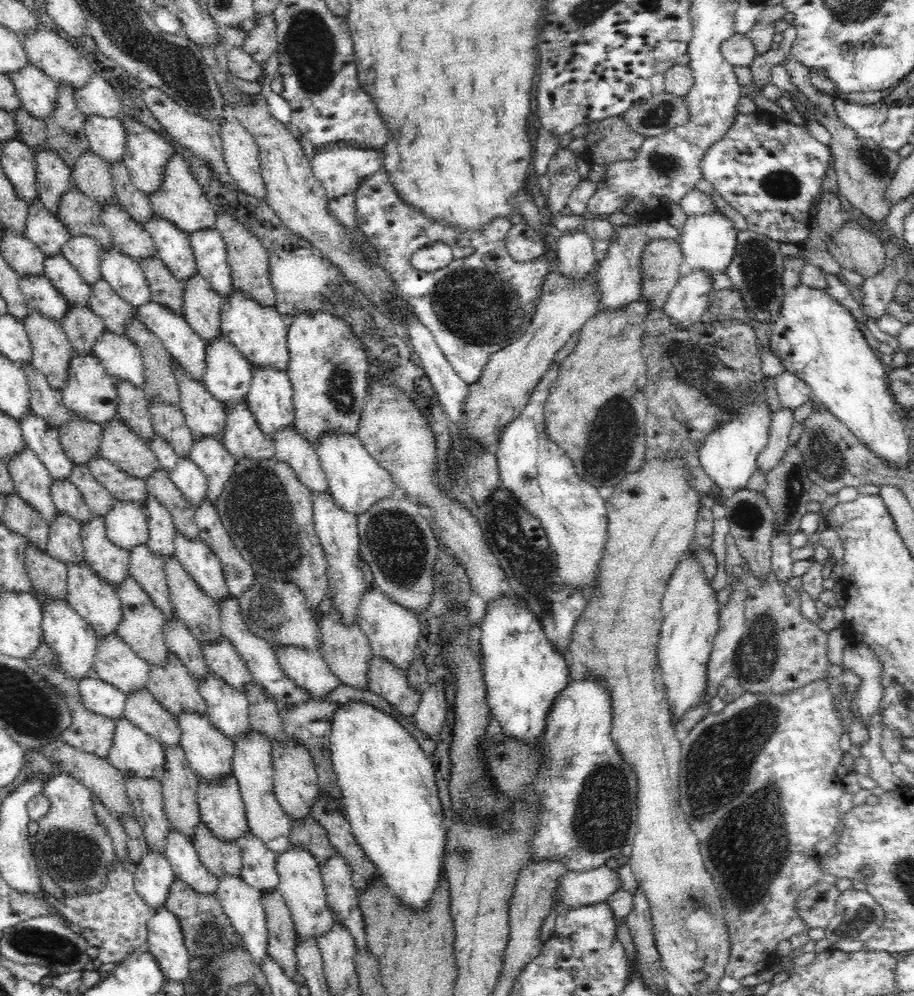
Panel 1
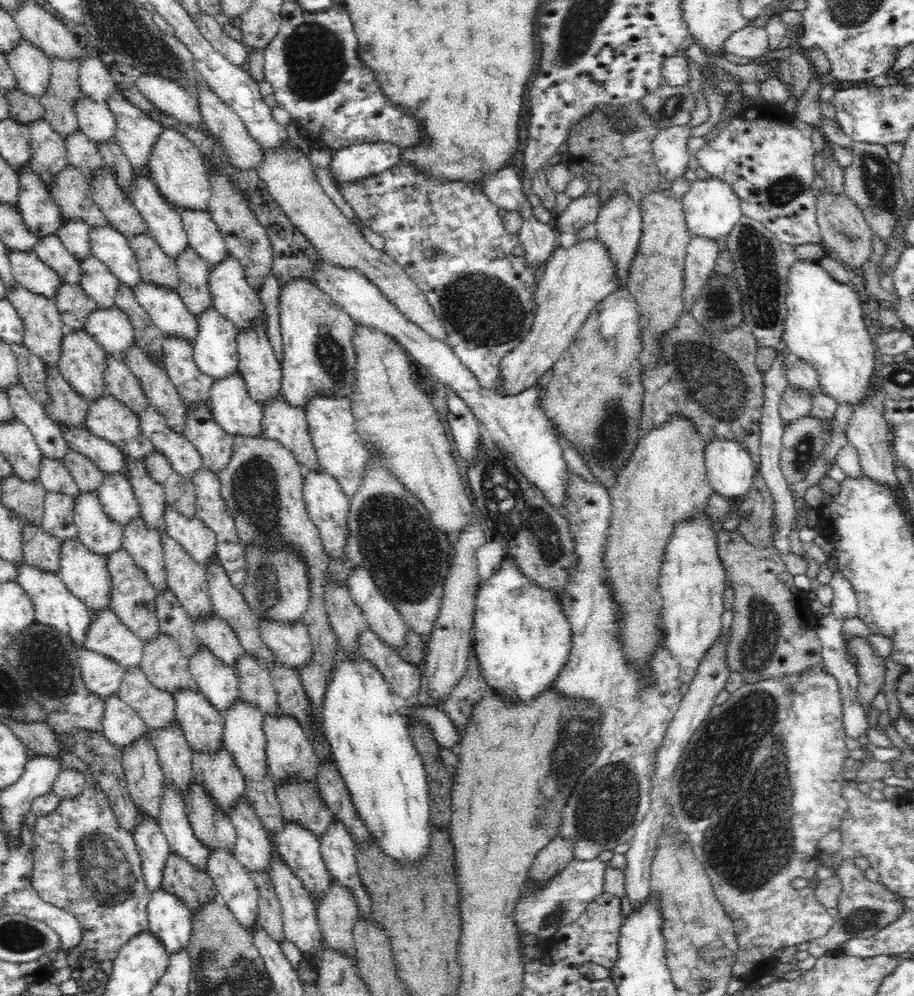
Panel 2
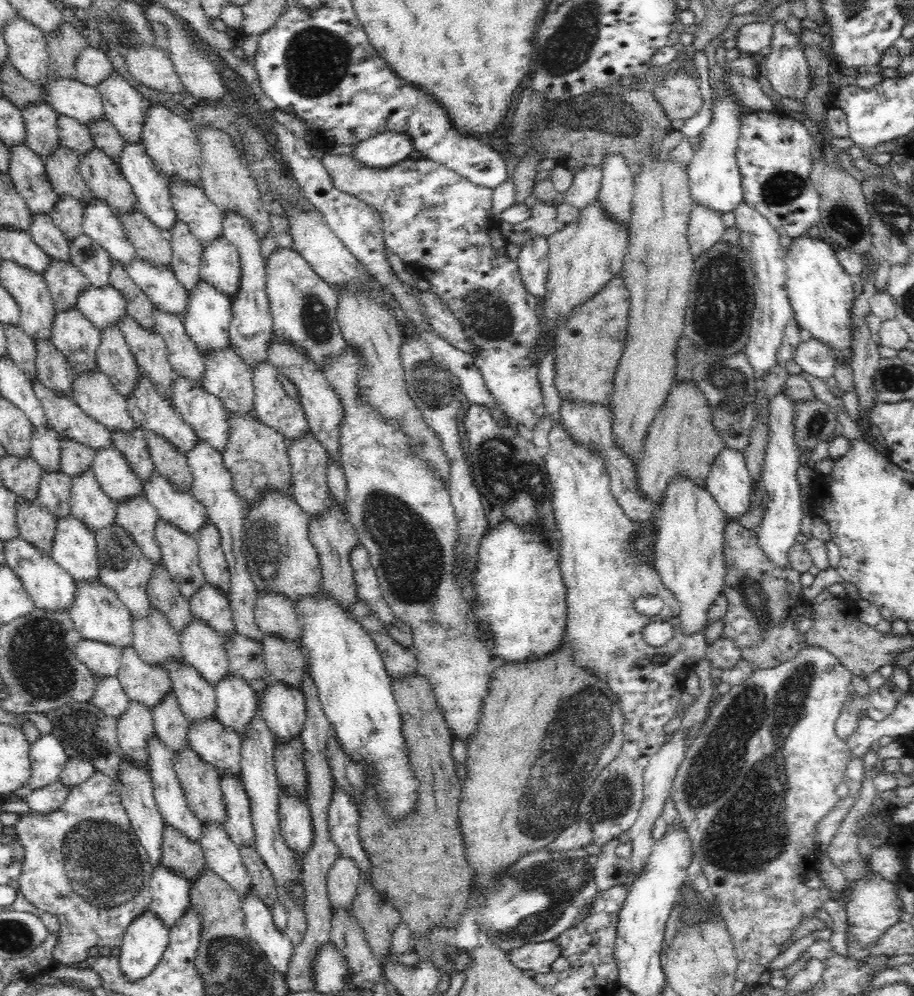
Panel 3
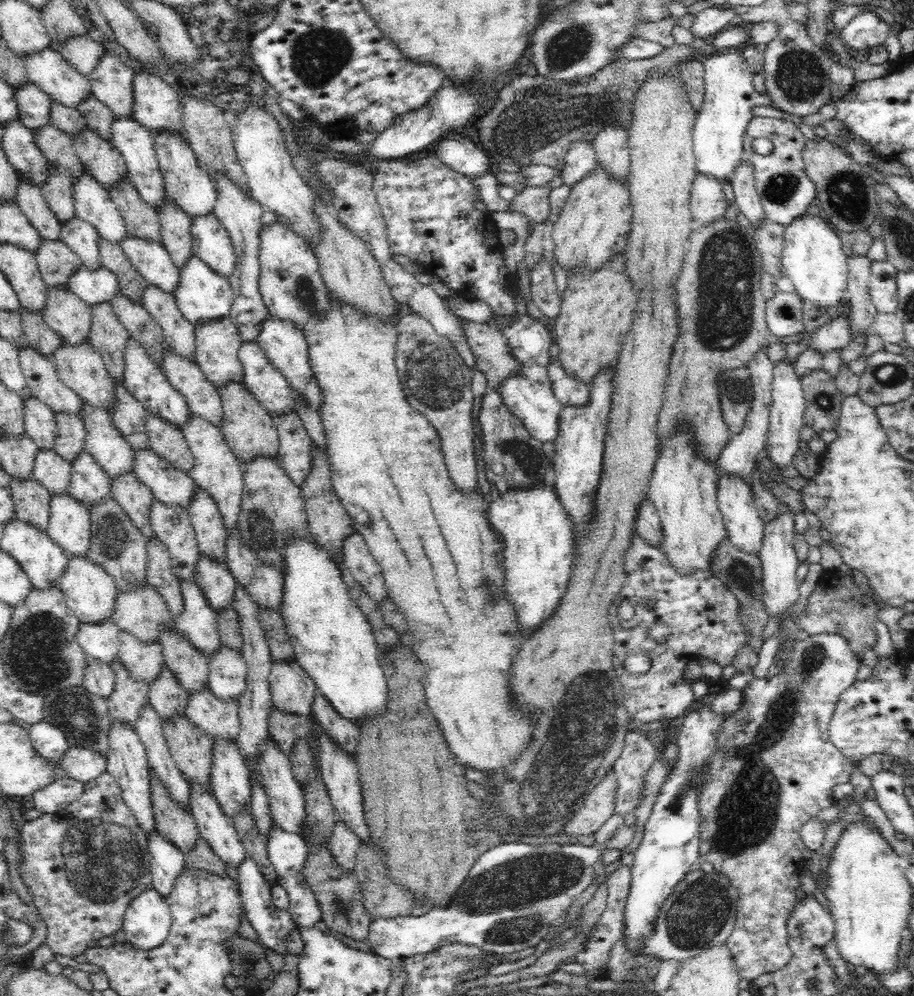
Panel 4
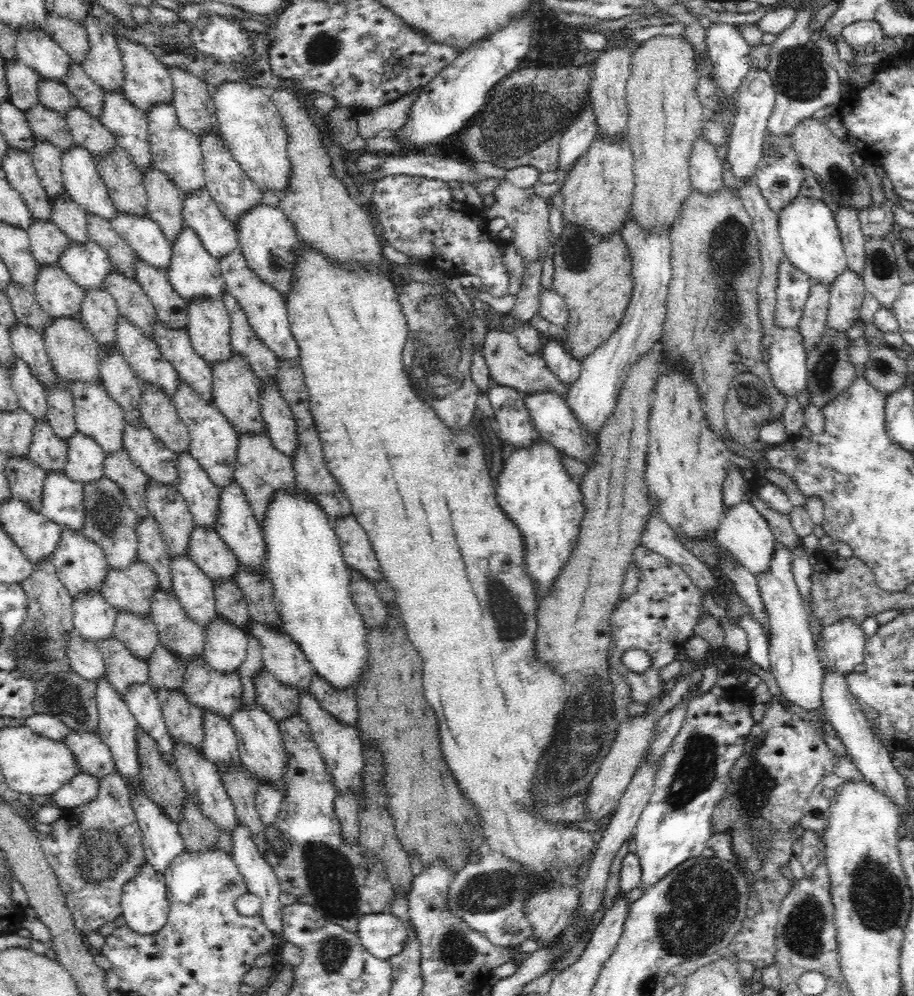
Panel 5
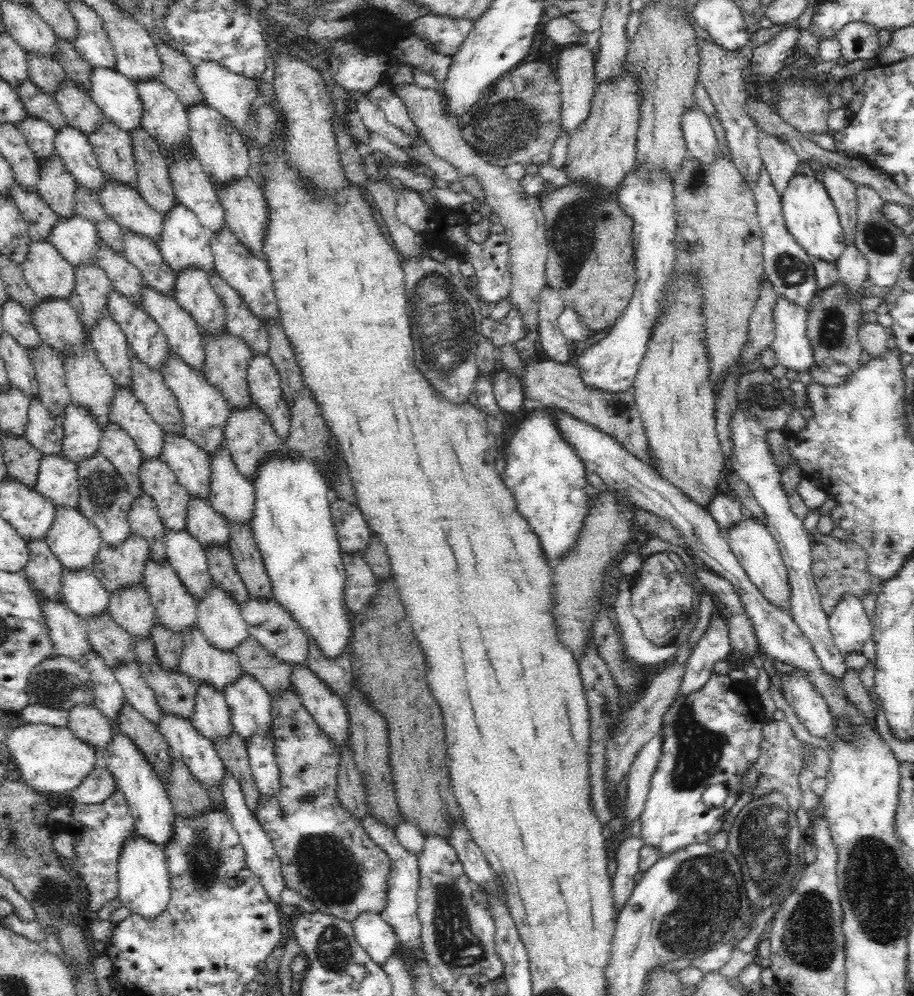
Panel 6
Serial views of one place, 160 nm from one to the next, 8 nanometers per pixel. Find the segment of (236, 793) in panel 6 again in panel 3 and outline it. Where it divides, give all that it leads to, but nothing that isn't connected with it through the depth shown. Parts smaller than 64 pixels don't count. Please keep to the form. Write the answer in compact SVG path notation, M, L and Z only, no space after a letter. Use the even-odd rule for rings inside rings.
M250 887L241 900L245 925L250 938L263 950L269 963L285 977L294 945L276 927L270 907Z

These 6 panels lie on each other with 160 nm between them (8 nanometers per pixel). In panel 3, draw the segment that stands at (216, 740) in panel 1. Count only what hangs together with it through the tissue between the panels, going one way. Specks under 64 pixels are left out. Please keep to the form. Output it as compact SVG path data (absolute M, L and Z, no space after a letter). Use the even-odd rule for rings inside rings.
M177 660L166 662L165 670L170 677L172 691L180 703L180 709L190 723L215 717L215 688L204 677L200 677L200 671L186 661Z

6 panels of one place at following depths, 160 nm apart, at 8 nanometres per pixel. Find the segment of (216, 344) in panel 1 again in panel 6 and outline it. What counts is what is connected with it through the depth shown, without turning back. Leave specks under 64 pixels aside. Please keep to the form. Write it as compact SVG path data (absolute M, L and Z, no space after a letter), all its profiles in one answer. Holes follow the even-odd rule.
M177 202L171 211L164 216L163 231L157 245L174 274L192 267L200 269L206 274L216 269L210 243L211 234L208 229L204 228L199 223L198 217L182 203Z

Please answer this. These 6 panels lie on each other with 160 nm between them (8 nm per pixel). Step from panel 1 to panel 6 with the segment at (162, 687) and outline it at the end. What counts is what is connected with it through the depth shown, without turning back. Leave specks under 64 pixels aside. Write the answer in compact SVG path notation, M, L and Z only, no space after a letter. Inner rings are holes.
M131 534L120 548L108 548L108 546L108 544L103 544L98 550L96 560L94 560L91 568L93 574L99 578L100 583L106 588L106 591L112 594L114 590L120 590L120 588L136 588L138 584L144 585L143 572L151 555L148 541L142 536Z

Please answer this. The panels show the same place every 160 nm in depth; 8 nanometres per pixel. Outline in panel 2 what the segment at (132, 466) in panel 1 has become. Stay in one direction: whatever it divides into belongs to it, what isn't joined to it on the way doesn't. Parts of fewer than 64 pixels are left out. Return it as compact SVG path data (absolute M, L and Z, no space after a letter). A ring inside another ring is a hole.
M108 392L89 402L85 426L92 434L118 447L123 457L145 462L154 449L152 441L141 432L137 414Z

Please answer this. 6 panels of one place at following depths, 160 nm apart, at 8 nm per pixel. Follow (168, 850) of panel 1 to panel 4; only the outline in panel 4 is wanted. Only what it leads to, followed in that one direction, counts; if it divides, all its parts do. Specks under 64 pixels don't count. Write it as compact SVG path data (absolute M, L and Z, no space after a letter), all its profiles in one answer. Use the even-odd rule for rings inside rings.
M146 702L140 709L134 727L140 741L146 747L147 761L150 768L154 769L154 773L168 787L172 799L184 805L191 812L191 806L189 806L191 786L184 779L182 771L178 769L178 765L172 757L167 740L163 735L163 723L158 712L152 708L149 702Z

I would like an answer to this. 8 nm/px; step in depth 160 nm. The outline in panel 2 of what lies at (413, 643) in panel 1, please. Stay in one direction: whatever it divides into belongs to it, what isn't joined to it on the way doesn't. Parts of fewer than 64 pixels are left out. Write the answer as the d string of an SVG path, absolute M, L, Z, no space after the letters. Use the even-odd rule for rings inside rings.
M362 565L353 568L347 588L354 603L362 609L369 628L378 638L394 648L401 647L410 630L394 605L380 594L370 571Z

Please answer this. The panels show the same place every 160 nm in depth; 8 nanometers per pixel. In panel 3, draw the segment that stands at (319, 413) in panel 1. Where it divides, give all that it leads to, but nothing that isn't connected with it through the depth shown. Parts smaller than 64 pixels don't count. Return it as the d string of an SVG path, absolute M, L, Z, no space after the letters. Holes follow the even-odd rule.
M276 247L265 261L266 292L273 319L274 336L302 347L323 370L328 357L345 351L348 343L341 333L337 314L337 294L332 285L318 277L308 261L290 247Z

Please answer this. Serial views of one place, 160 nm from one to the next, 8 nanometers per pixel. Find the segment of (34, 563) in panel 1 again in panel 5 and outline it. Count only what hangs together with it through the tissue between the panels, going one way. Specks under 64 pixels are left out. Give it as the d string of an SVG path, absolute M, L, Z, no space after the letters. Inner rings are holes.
M27 456L8 457L5 467L12 496L40 511L46 471Z

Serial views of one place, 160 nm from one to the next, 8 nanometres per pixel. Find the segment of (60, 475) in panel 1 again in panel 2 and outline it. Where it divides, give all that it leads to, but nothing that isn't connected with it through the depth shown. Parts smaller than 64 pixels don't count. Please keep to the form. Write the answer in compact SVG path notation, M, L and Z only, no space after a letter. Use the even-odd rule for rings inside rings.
M20 382L12 383L7 388L7 395L15 418L32 431L43 456L61 460L70 448L60 427L50 419L45 407L36 402L36 399L32 399Z

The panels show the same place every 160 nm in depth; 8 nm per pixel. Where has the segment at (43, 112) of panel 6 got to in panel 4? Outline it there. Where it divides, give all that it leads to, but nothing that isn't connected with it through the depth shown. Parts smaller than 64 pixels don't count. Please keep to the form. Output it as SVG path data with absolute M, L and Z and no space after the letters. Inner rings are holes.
M51 123L33 132L36 144L48 162L62 167L74 182L84 173L84 166L76 154L73 138Z

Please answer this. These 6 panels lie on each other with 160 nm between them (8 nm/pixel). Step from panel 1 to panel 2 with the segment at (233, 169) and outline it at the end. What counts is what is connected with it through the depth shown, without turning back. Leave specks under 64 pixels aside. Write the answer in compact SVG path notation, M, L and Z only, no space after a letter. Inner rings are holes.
M204 80L200 82L196 91L196 94L193 95L198 100L198 109L202 114L202 119L208 130L222 143L230 163L241 172L254 170L253 168L256 168L263 160L263 148L249 135L248 129L240 116L230 106L227 106Z

